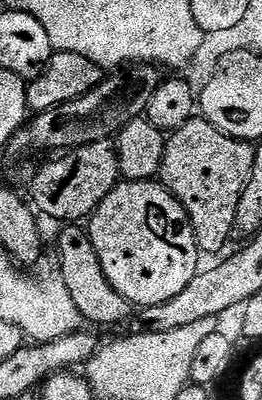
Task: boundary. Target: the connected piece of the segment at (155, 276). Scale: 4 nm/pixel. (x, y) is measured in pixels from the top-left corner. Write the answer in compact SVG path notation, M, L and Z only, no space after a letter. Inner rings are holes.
M120 181L91 215L89 229L97 260L101 260L109 284L132 307L173 300L177 292L185 292L189 280L201 269L201 251L187 209L158 181Z

